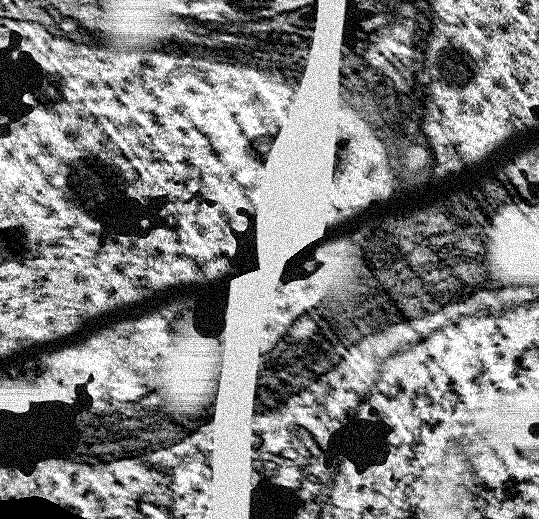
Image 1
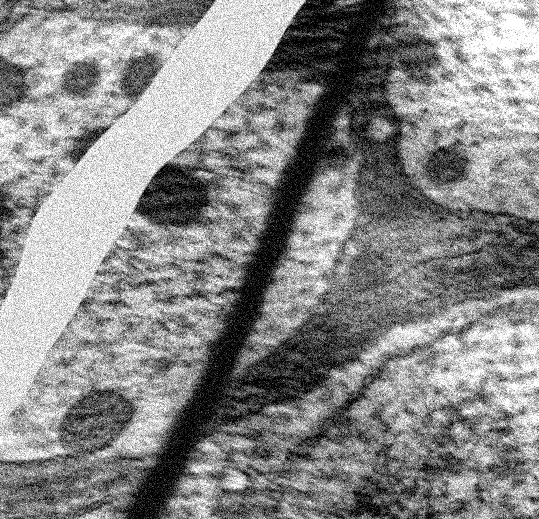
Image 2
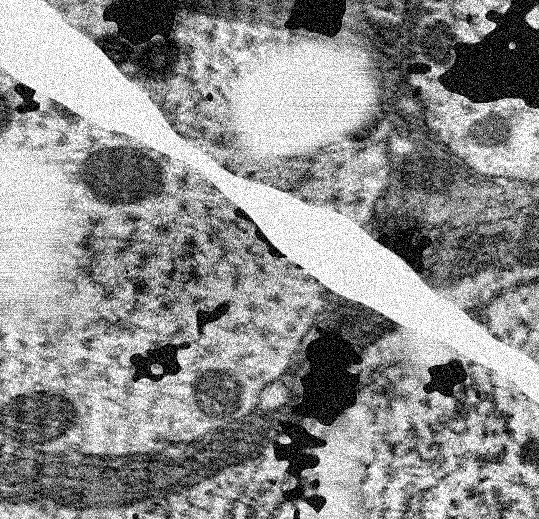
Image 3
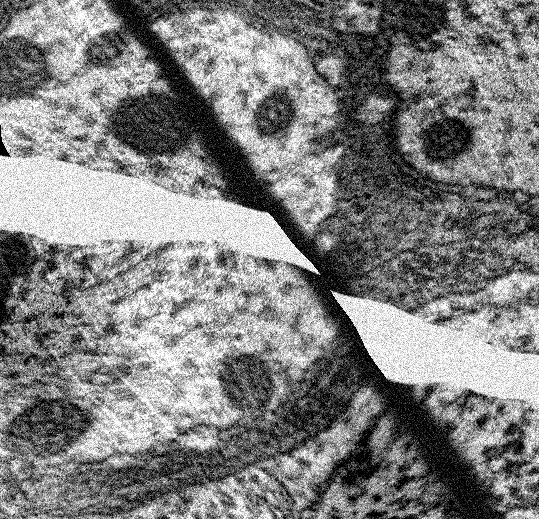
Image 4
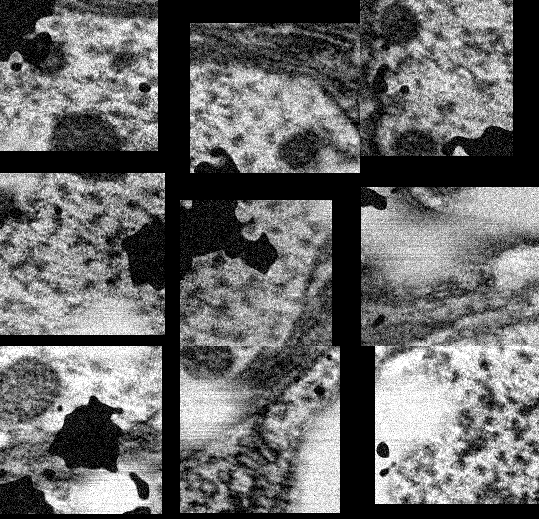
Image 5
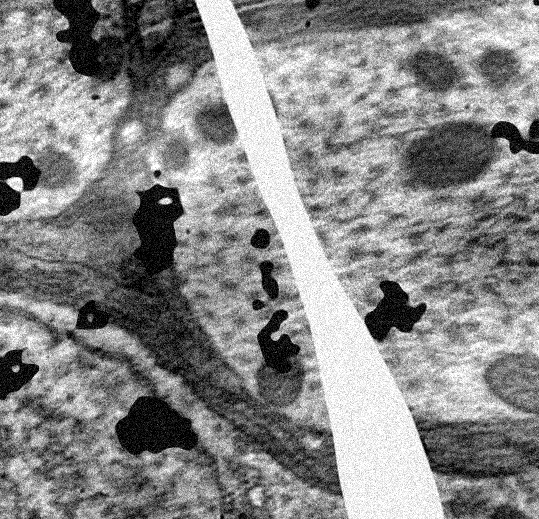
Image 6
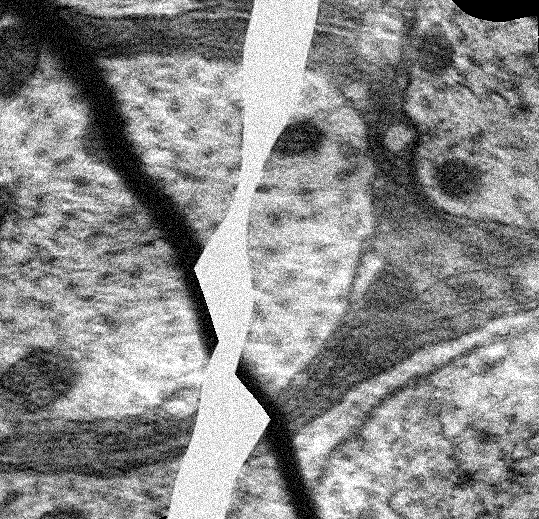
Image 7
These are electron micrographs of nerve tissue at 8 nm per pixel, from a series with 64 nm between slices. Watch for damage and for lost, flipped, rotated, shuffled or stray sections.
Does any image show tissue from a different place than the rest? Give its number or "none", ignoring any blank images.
none

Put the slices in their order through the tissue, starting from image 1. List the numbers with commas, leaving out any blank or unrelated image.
1, 5, 7, 4, 2, 6, 3

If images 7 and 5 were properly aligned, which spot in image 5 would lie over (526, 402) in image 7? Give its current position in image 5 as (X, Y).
(520, 371)

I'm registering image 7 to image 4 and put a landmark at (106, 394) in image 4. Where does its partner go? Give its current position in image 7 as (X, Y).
(99, 347)

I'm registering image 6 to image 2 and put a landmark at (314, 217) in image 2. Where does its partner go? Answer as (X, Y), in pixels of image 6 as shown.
(194, 218)

